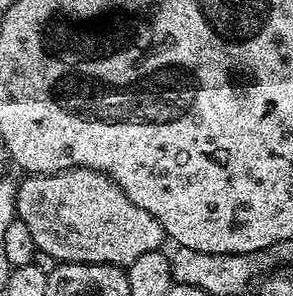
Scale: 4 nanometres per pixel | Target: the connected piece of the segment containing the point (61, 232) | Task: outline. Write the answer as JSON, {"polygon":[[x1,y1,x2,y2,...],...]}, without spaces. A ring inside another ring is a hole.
{"polygon":[[71,168,49,176,28,174,16,190,16,215,26,222,37,249,65,264,113,264,119,268,134,263,142,254,163,249,166,237,162,226,138,206,134,206,121,188,103,172,89,168]]}

